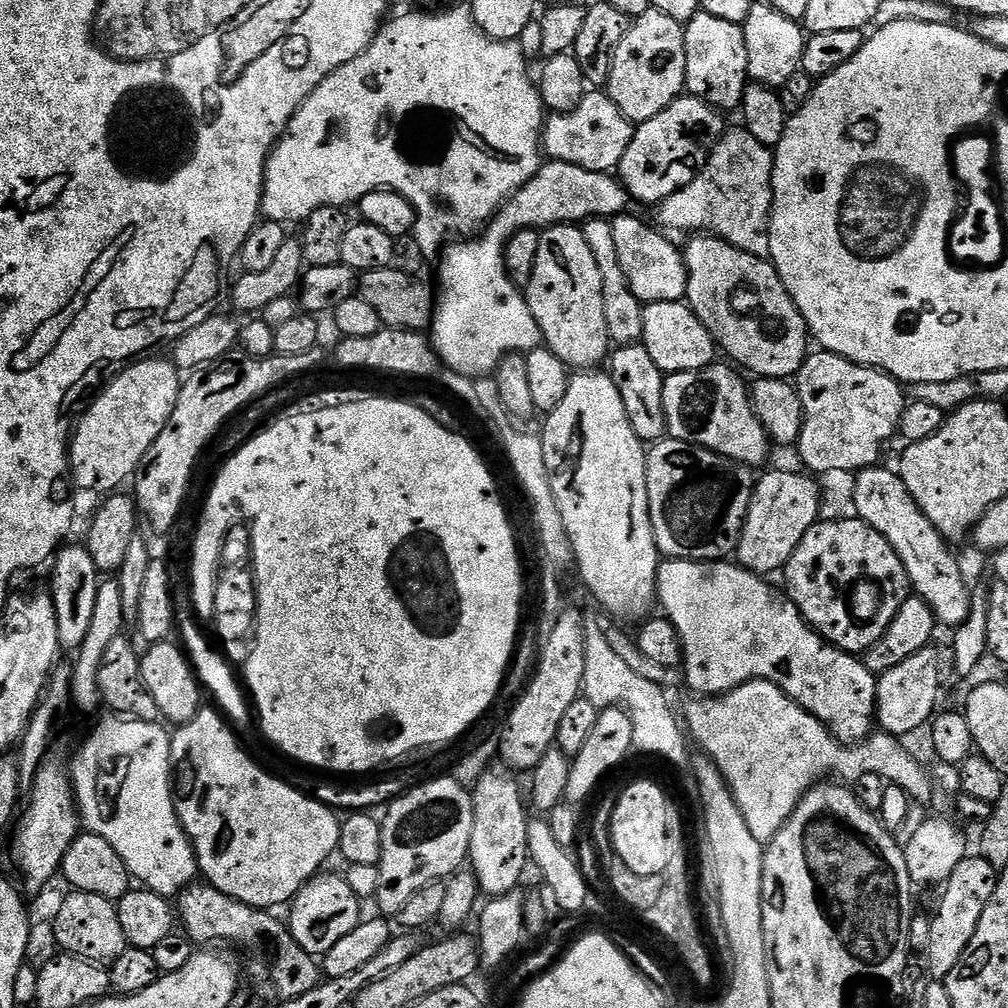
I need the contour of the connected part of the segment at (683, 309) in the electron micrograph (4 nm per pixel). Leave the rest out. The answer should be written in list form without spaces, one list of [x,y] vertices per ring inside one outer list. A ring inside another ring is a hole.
[[[679,300],[645,304],[642,314],[642,334],[644,335],[642,343],[650,358],[654,358],[654,366],[658,366],[665,374],[701,372],[704,368],[709,368],[718,356],[718,345],[712,339],[710,330],[702,326],[702,322],[687,303]]]

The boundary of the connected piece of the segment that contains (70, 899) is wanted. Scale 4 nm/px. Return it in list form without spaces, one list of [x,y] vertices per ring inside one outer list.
[[[75,890],[67,893],[69,896],[60,904],[54,919],[54,929],[57,945],[67,955],[81,956],[101,966],[111,965],[123,954],[126,941],[122,932],[122,922],[118,922],[118,910],[113,901],[102,898],[98,894],[86,894]]]

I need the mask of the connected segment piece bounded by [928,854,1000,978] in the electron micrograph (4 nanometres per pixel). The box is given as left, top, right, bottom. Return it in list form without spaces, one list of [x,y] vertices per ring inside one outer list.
[[[969,854],[962,862],[958,862],[954,874],[950,874],[950,878],[943,885],[944,893],[940,896],[940,905],[937,906],[936,917],[932,920],[932,929],[928,932],[928,968],[936,975],[933,977],[947,978],[950,970],[958,966],[978,930],[978,922],[982,922],[982,910],[986,910],[990,898],[994,898],[999,881],[998,869],[983,854]]]

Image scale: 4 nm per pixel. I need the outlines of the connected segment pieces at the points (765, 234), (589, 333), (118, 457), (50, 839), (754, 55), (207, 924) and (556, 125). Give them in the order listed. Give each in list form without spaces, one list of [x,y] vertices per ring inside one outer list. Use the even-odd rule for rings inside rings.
[[[743,130],[725,131],[704,163],[704,170],[684,189],[676,191],[654,209],[653,223],[671,232],[703,232],[716,235],[728,244],[752,256],[769,257],[769,218],[772,212],[773,149],[766,147],[754,134]]]
[[[571,224],[555,225],[541,235],[534,274],[526,285],[526,299],[534,322],[538,322],[543,343],[572,370],[592,370],[609,359],[610,341],[606,314],[603,310],[602,273],[595,255],[579,227]]]
[[[140,358],[135,362],[129,363],[127,367],[123,369],[123,371],[115,373],[107,381],[108,389],[105,390],[104,393],[101,394],[100,397],[97,398],[96,401],[93,402],[92,405],[88,408],[88,413],[85,414],[84,417],[80,420],[80,425],[76,428],[76,433],[71,433],[70,436],[70,476],[74,481],[75,487],[76,484],[80,488],[85,488],[88,492],[104,492],[103,494],[112,494],[117,491],[116,488],[119,486],[123,480],[131,481],[133,477],[135,477],[139,467],[144,462],[144,456],[150,450],[150,446],[154,446],[154,442],[158,438],[158,434],[162,434],[162,430],[166,426],[166,422],[170,418],[170,414],[174,414],[174,410],[176,409],[176,403],[178,402],[178,398],[180,397],[180,390],[182,387],[182,372],[176,365],[173,363],[171,359],[166,358],[166,360],[144,360],[148,358]]]
[[[53,758],[45,759],[30,785],[32,797],[28,800],[28,809],[19,817],[20,829],[16,832],[16,841],[12,844],[12,856],[24,875],[23,887],[29,893],[44,888],[61,871],[66,850],[81,835],[82,821],[78,811],[78,801],[74,791],[70,772]]]
[[[756,2],[750,10],[750,18],[746,18],[742,27],[748,51],[749,81],[779,90],[786,82],[790,82],[790,78],[794,78],[796,72],[801,71],[806,32],[797,21],[774,10],[774,6],[766,2]]]
[[[193,882],[179,893],[180,908],[178,904],[178,916],[184,919],[183,931],[197,945],[216,946],[219,940],[229,940],[240,948],[245,948],[250,955],[264,956],[268,952],[268,944],[260,940],[260,916],[261,909],[252,908],[248,904],[238,902],[207,882]]]
[[[592,90],[574,110],[557,112],[547,117],[542,129],[542,148],[552,160],[561,160],[574,166],[582,166],[587,172],[616,170],[622,162],[622,154],[630,146],[634,125],[614,106],[607,91]]]

